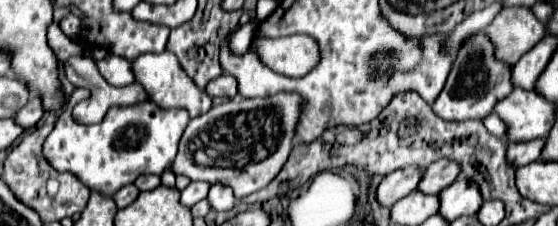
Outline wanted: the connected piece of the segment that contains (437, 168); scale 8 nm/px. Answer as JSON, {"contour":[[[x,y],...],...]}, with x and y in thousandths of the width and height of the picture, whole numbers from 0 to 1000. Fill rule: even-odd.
{"contour":[[[781,708],[763,743],[749,841],[763,841],[763,858],[789,858],[799,823],[806,823],[824,770],[824,726],[814,708]]]}

